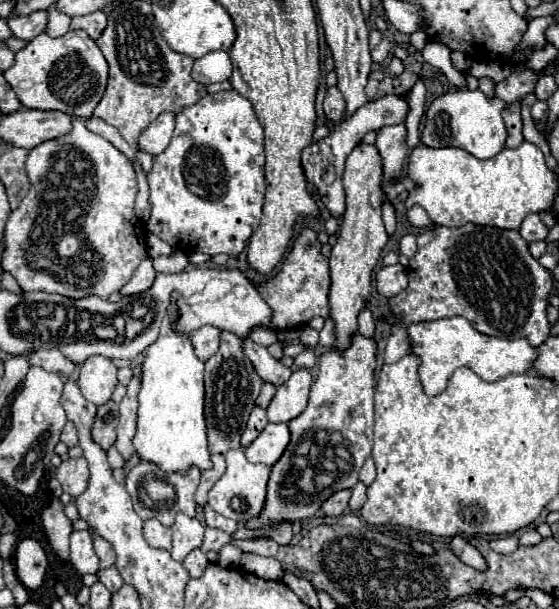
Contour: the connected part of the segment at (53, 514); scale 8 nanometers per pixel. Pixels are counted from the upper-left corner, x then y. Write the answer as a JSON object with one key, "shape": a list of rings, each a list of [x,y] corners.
{"shape":[[[53,498],[51,504],[45,508],[43,526],[45,526],[45,532],[47,532],[47,538],[49,538],[53,552],[63,562],[67,562],[69,560],[69,536],[71,536],[73,528],[71,528],[71,520],[63,514],[61,500]]]}

